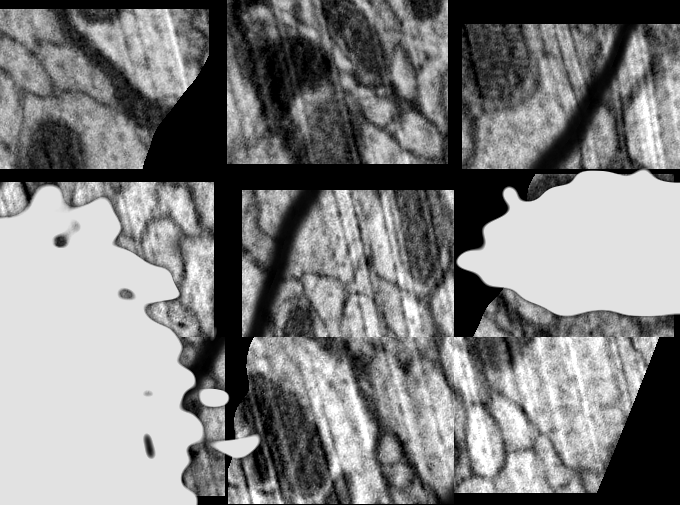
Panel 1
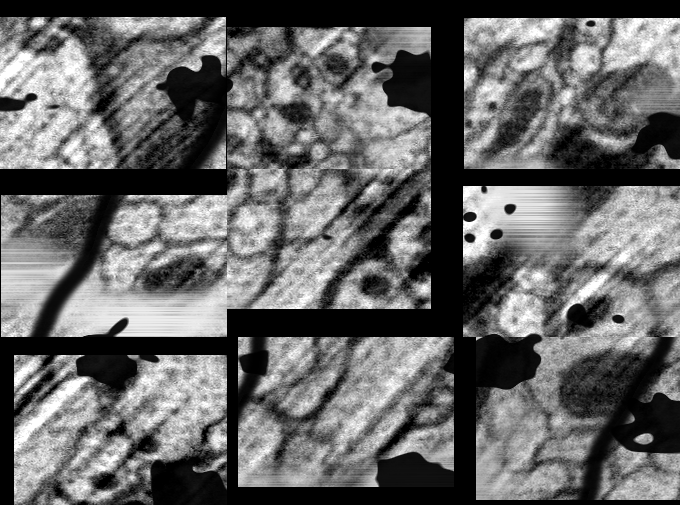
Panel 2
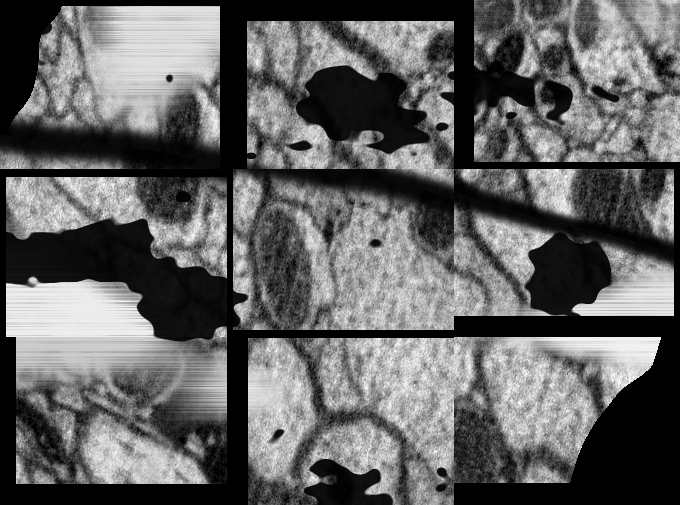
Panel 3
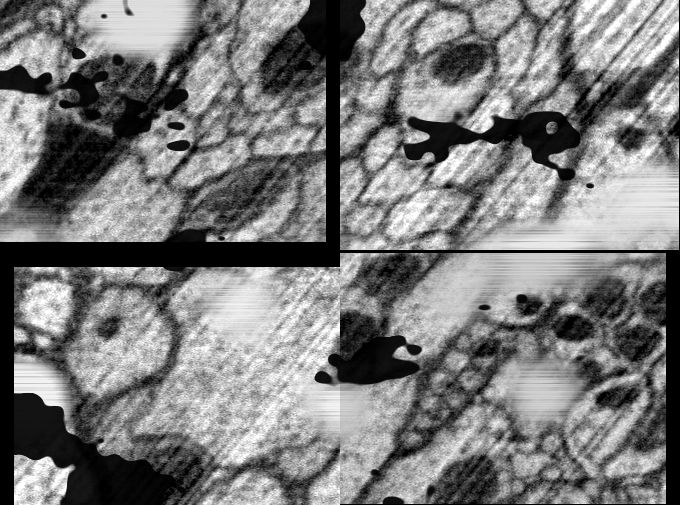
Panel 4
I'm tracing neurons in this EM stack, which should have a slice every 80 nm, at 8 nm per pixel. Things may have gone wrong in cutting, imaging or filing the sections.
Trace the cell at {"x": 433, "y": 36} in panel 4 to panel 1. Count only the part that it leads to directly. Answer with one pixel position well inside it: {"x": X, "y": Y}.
{"x": 486, "y": 451}

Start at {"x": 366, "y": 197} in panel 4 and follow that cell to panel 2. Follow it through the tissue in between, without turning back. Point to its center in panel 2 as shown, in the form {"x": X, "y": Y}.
{"x": 651, "y": 489}

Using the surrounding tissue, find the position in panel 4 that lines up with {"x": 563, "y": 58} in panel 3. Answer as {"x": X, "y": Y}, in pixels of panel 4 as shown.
{"x": 587, "y": 381}

